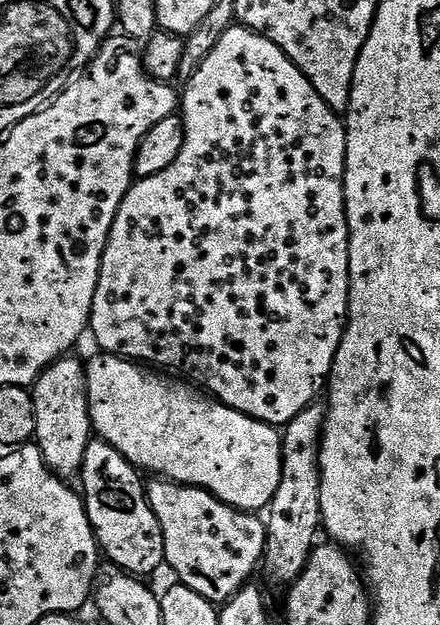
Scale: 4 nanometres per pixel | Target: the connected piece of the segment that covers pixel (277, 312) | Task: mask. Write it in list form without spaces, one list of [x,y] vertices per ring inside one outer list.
[[[242,26],[228,30],[225,38],[213,46],[209,58],[201,62],[197,74],[186,81],[184,88],[187,89],[181,92],[181,119],[185,142],[181,146],[181,154],[177,154],[177,162],[161,170],[161,174],[153,174],[144,180],[136,179],[125,194],[103,251],[89,332],[95,335],[104,353],[178,374],[192,385],[206,390],[220,404],[227,404],[254,420],[272,426],[285,426],[297,418],[301,410],[316,403],[318,396],[315,395],[324,391],[349,319],[349,230],[343,197],[343,175],[347,169],[347,129],[344,121],[321,98],[321,94],[313,90],[302,70],[268,36]]]

